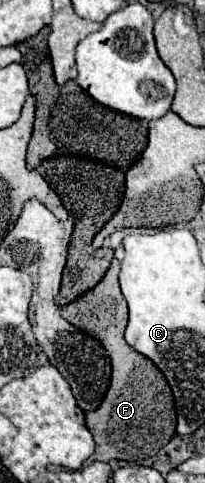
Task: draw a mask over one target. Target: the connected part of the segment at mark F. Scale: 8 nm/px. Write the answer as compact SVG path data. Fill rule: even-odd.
M113 260L103 280L77 300L61 306L61 316L77 326L79 330L95 336L111 358L111 384L99 410L87 412L87 428L95 438L97 452L90 456L85 465L95 460L143 460L155 456L175 436L177 416L173 410L171 388L161 370L143 354L135 352L123 338L127 326L127 302L121 294L118 275L121 264ZM161 408L161 410L159 410Z

